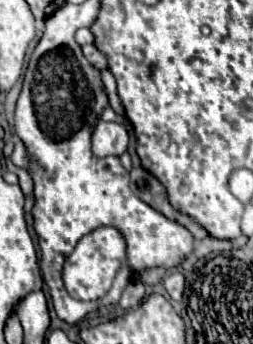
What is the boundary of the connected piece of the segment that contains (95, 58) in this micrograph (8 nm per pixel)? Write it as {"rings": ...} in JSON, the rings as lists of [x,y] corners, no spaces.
{"rings":[[[84,45],[82,51],[84,51],[84,57],[86,57],[96,69],[106,69],[106,67],[108,67],[106,55],[104,55],[96,45]]]}

